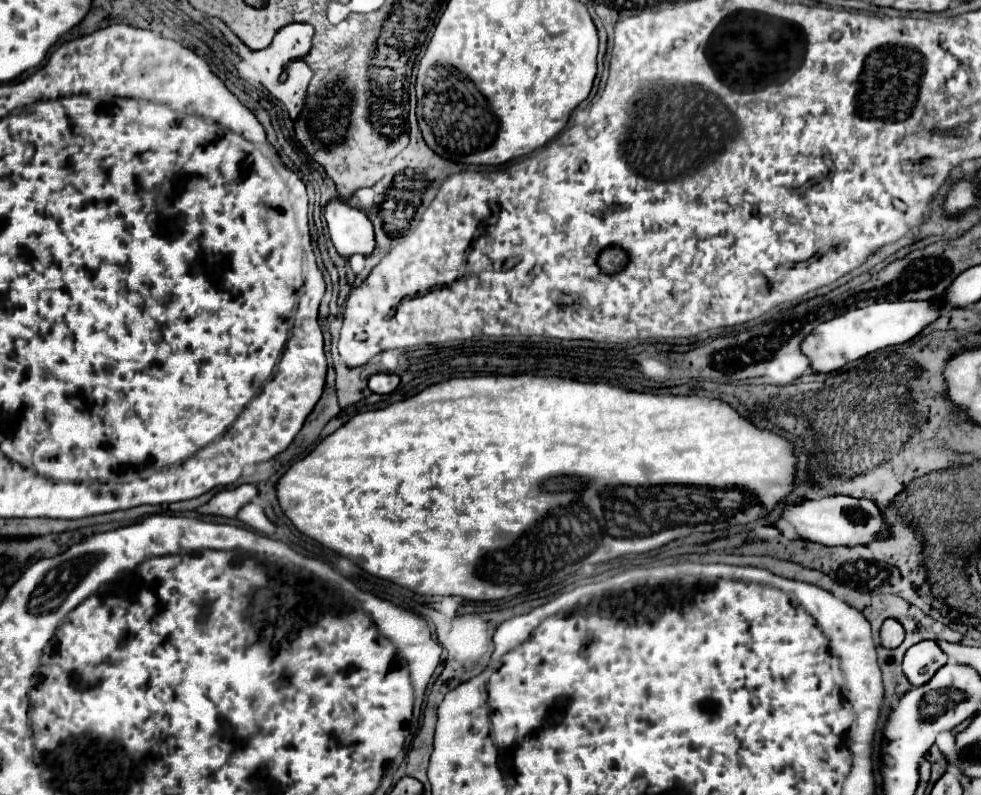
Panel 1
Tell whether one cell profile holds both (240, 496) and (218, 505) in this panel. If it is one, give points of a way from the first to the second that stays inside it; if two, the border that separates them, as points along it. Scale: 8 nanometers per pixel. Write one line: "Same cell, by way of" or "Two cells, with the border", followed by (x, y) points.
Same cell, by way of (228, 499)

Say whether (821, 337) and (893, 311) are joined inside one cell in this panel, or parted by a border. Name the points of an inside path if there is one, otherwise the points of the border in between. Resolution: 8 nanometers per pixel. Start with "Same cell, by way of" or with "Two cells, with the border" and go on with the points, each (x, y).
Same cell, by way of (868, 338)

